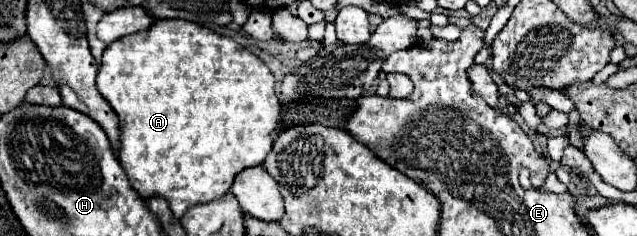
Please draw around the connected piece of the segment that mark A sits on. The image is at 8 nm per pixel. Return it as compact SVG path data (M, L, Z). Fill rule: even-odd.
M158 20L142 34L108 44L96 84L118 116L118 160L130 184L142 198L166 198L176 220L190 206L226 194L238 172L262 164L272 150L272 132L280 116L272 72L232 38L218 36L204 26L186 20Z

